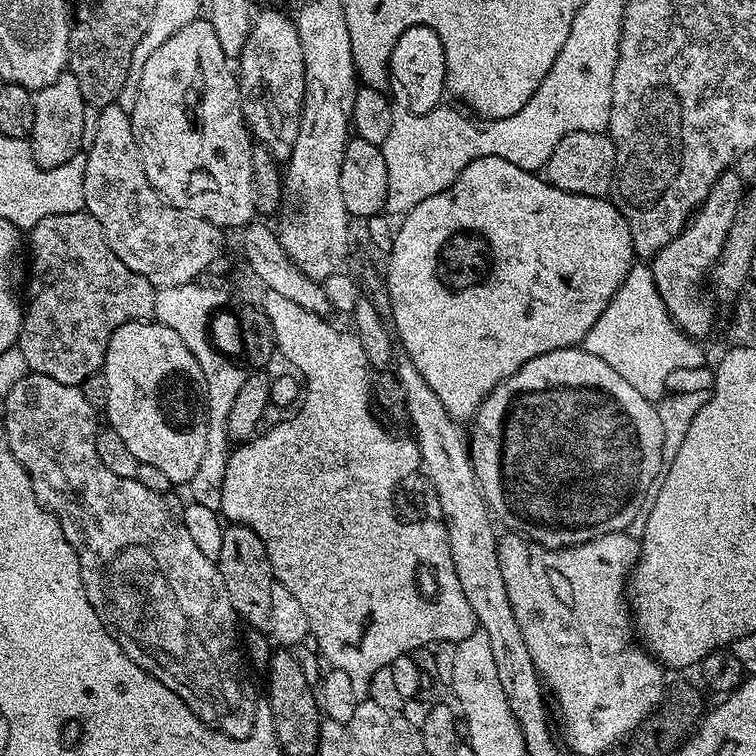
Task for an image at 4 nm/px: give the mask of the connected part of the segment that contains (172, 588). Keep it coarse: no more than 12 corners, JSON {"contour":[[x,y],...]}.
{"contour":[[77,385],[2,435],[102,626],[202,723],[256,721],[238,617],[184,504],[106,470]]}

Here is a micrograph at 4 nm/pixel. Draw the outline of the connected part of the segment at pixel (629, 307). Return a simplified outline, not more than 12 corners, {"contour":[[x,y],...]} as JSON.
{"contour":[[633,263],[583,347],[656,402],[704,352]]}

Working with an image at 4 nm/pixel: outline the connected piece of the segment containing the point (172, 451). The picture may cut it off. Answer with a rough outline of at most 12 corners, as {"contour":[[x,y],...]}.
{"contour":[[152,320],[118,326],[107,427],[186,486],[206,454],[202,369]]}

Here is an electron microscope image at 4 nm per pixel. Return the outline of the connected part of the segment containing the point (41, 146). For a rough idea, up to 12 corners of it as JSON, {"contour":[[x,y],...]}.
{"contour":[[65,70],[34,97],[31,160],[81,155],[86,105]]}

